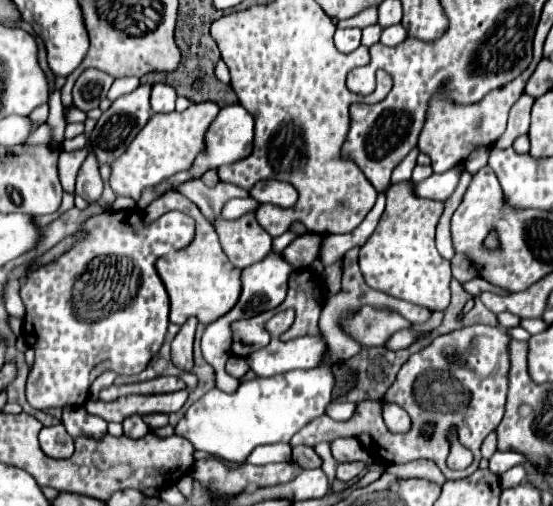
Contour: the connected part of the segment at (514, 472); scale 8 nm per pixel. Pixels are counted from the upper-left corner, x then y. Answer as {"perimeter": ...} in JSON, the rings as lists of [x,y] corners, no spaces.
{"perimeter":[[[517,465],[517,467],[511,467],[507,473],[501,475],[501,487],[503,489],[509,489],[509,487],[517,487],[525,481],[527,473],[525,473],[525,467],[523,465]]]}

